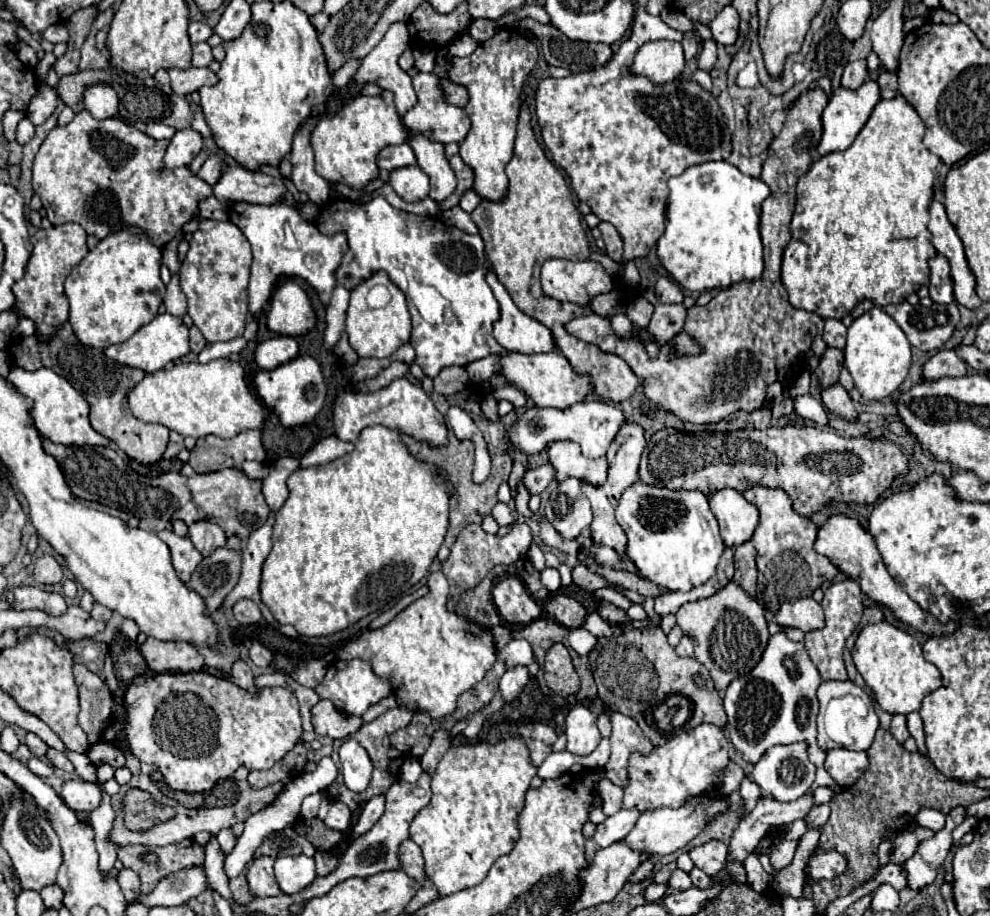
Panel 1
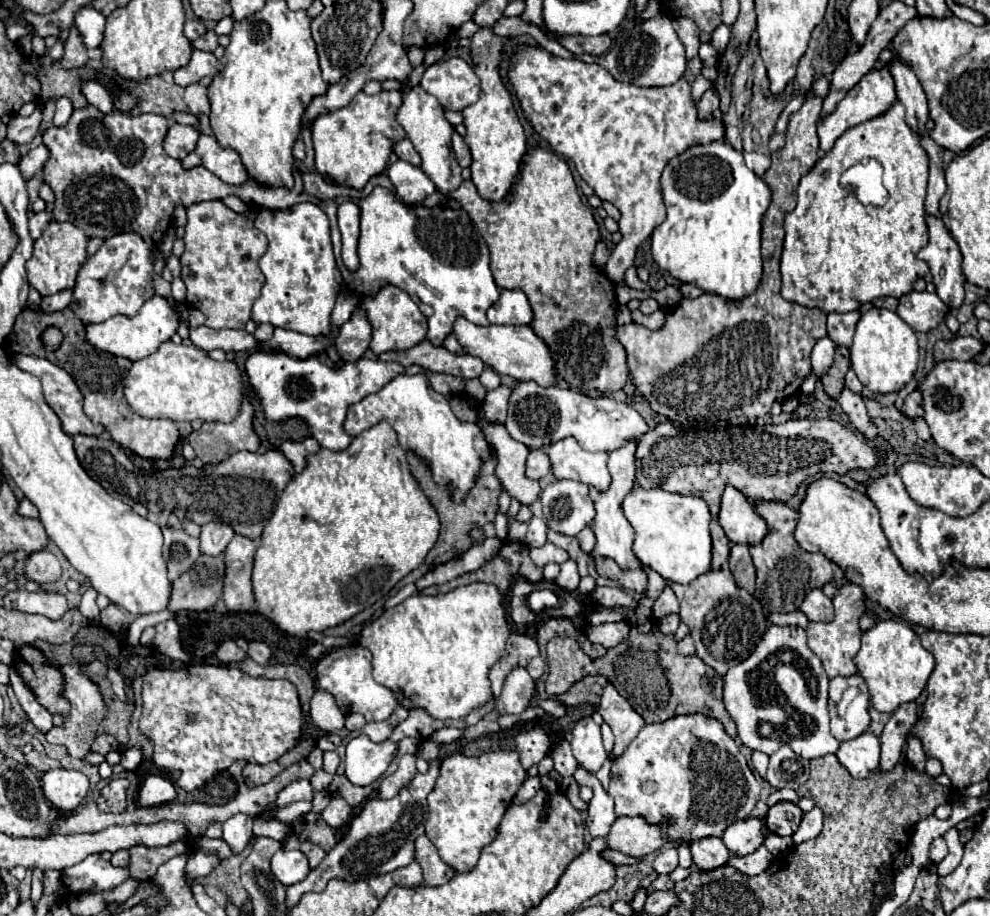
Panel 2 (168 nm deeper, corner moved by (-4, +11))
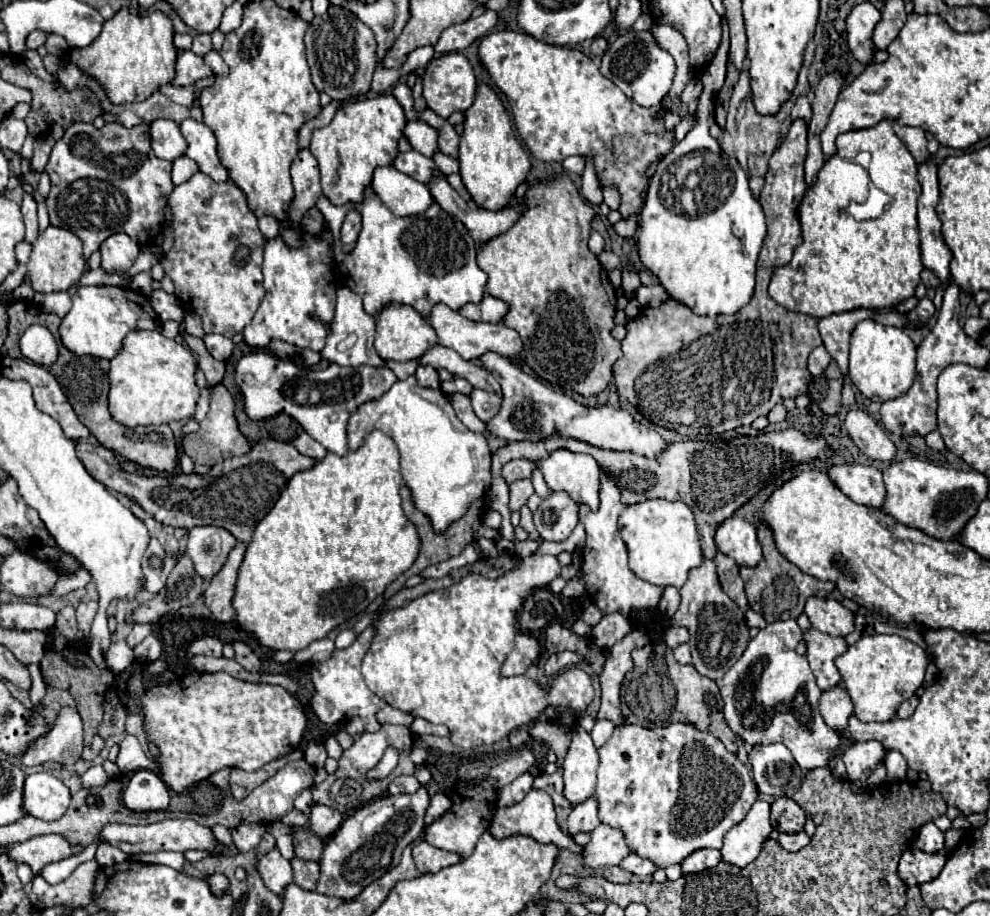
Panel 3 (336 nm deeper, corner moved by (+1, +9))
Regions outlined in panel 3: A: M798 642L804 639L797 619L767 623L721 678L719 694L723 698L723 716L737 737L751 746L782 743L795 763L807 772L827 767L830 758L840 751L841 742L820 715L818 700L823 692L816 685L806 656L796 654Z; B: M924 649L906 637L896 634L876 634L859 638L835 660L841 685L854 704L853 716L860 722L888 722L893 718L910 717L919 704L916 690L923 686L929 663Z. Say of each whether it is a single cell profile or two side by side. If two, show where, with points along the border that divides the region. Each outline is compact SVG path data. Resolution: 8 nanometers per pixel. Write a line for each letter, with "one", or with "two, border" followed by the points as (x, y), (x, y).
A: one
B: two, border (914, 695), (912, 694), (908, 697), (897, 708), (897, 716)

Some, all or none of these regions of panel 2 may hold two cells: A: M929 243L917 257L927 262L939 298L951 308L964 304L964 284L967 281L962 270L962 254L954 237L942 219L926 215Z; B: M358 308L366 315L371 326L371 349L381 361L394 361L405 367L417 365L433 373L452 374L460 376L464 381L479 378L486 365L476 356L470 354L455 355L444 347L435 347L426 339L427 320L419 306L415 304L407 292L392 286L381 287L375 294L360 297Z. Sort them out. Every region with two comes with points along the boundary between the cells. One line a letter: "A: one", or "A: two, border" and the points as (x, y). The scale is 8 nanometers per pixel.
A: one
B: two, border (425, 339), (421, 339), (406, 349), (387, 350), (377, 355)

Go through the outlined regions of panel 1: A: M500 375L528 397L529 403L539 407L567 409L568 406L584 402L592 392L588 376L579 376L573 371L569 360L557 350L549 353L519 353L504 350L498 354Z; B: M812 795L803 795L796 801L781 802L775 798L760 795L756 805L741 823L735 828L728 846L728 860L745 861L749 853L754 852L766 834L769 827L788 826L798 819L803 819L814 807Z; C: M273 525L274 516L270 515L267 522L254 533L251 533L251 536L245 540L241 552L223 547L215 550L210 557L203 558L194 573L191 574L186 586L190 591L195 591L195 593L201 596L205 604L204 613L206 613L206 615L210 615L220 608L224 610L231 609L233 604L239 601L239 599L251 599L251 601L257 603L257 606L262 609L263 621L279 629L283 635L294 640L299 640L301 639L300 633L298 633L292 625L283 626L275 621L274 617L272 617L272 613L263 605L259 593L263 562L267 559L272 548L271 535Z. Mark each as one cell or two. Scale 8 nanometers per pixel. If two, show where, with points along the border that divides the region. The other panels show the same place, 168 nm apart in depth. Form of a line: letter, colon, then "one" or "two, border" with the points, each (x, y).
A: one
B: one
C: two, border (240, 552), (241, 563), (239, 565), (238, 579), (224, 596), (220, 607)

